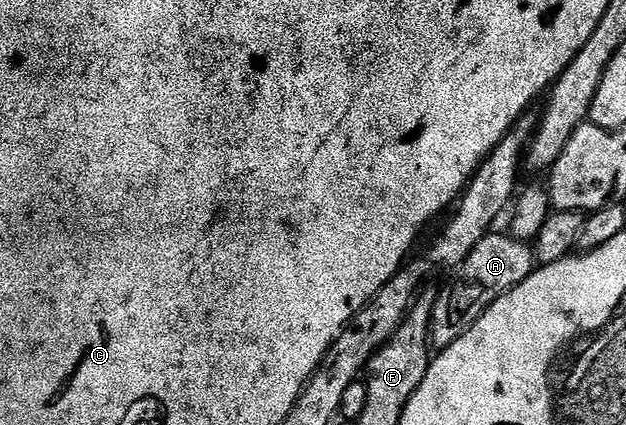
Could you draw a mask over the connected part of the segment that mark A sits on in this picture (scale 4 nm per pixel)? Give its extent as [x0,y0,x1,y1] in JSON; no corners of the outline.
[430,231,536,351]

